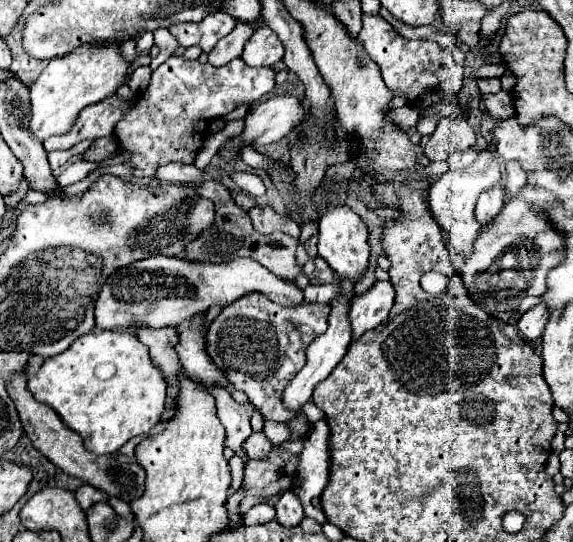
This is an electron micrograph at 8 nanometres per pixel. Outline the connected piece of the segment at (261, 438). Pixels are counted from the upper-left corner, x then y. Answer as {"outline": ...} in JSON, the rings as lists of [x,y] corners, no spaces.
{"outline":[[[263,431],[251,433],[251,437],[245,441],[245,451],[249,457],[263,457],[271,449],[271,441]]]}

